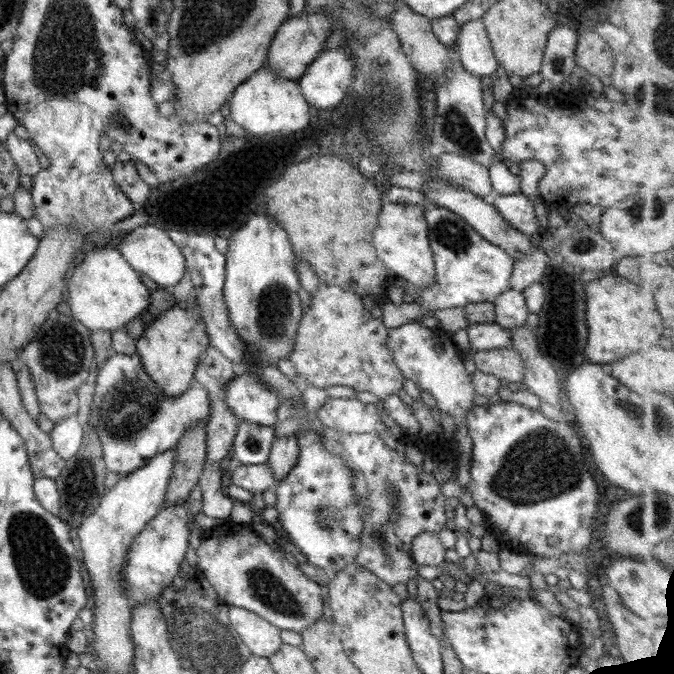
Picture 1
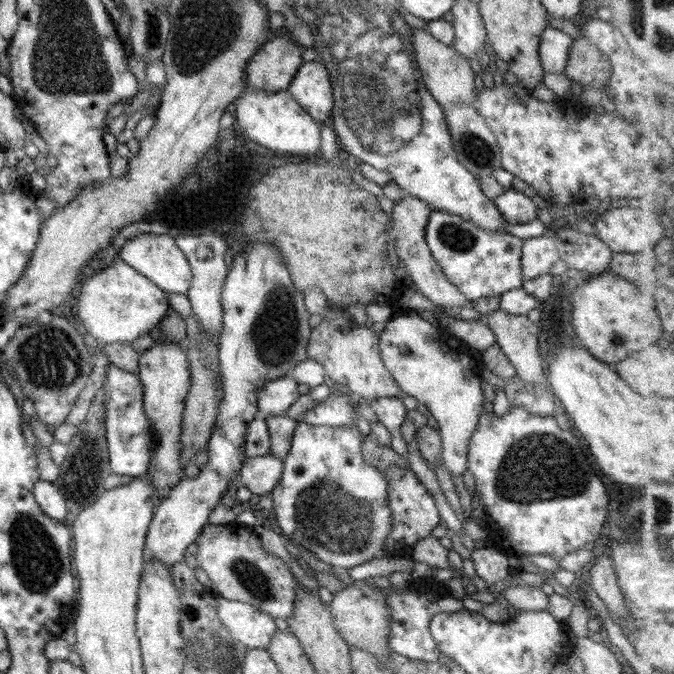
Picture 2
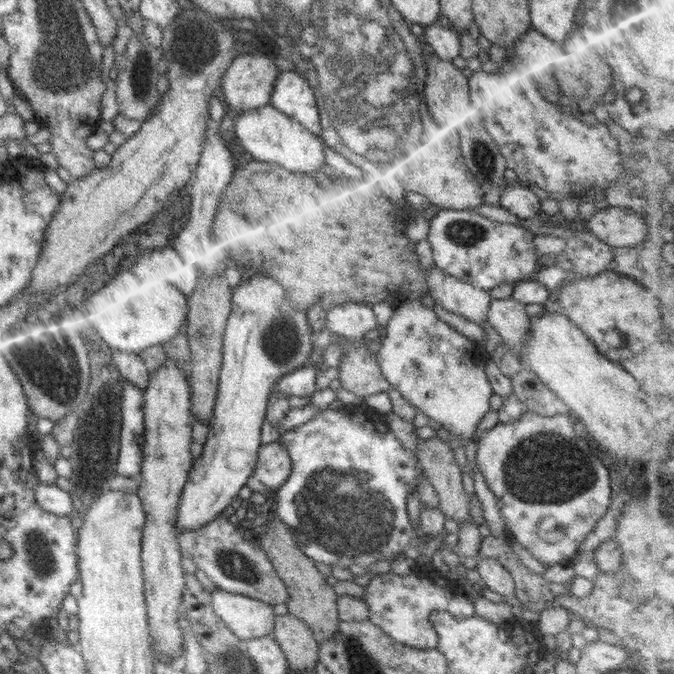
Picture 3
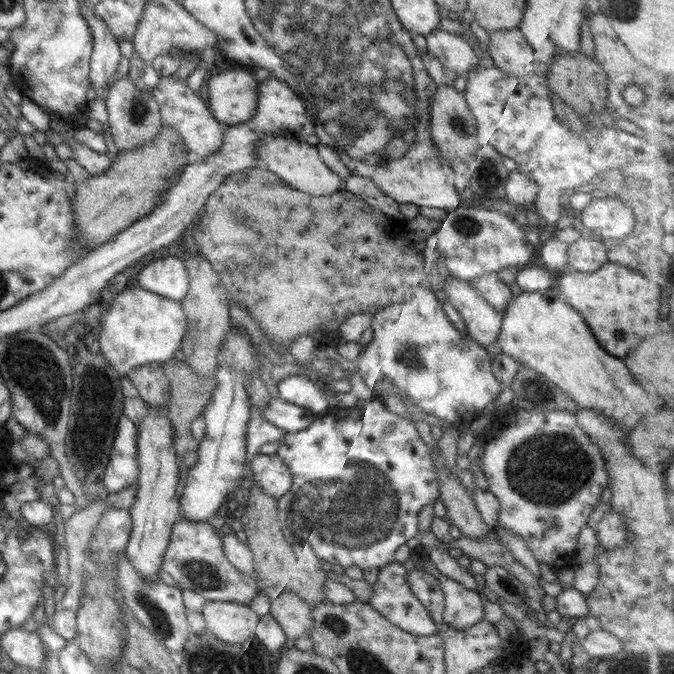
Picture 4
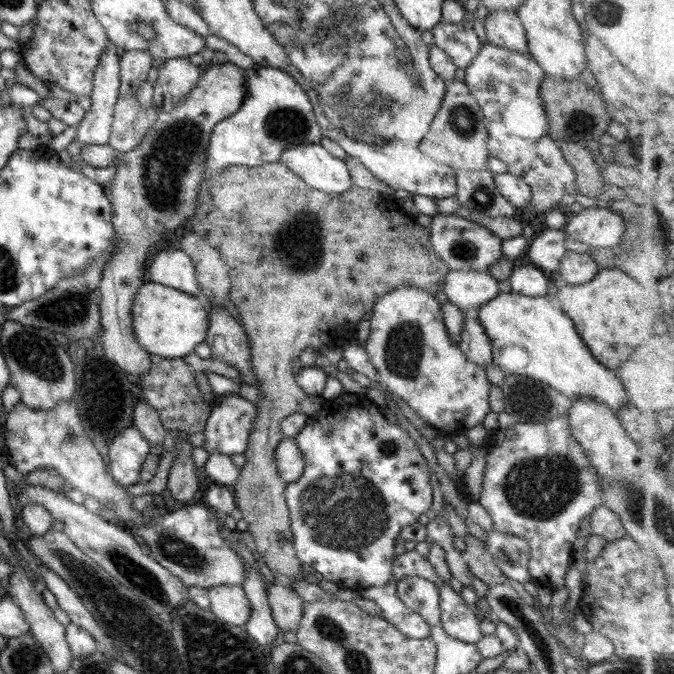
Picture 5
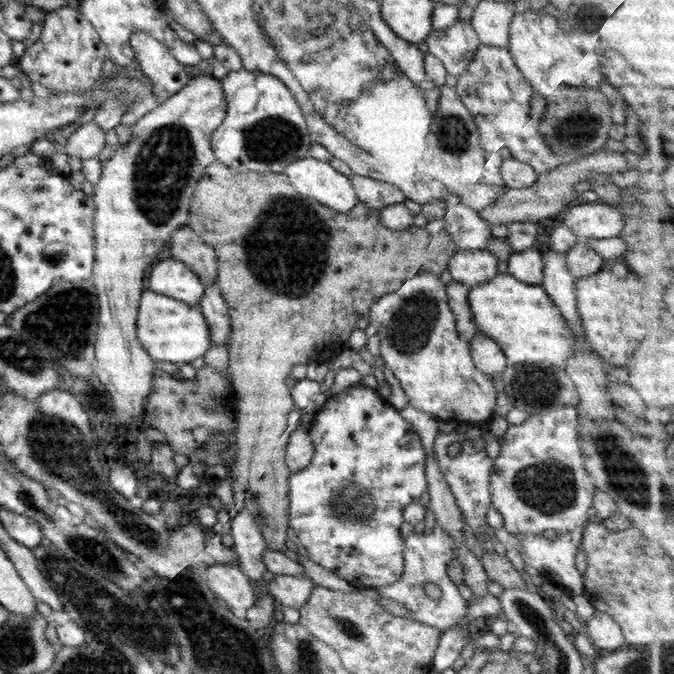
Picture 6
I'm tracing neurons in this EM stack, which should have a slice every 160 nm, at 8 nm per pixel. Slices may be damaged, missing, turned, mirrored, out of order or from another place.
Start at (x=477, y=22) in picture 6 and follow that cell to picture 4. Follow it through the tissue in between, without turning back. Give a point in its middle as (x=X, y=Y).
(x=508, y=49)

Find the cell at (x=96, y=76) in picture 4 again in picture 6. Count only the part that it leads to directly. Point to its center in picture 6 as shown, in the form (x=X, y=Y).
(x=87, y=142)

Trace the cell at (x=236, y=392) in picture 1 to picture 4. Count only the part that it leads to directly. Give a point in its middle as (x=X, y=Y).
(x=298, y=390)

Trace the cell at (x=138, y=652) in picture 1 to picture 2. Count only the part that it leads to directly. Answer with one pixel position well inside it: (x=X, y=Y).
(x=162, y=647)

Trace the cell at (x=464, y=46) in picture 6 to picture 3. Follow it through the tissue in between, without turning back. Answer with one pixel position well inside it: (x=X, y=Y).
(x=445, y=43)

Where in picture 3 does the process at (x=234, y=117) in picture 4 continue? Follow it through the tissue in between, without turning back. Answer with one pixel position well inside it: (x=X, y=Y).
(x=248, y=83)

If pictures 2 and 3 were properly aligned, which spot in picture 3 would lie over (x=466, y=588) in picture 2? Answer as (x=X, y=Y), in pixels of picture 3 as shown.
(x=471, y=585)

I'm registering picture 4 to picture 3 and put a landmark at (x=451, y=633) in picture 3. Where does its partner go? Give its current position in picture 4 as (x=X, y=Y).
(x=451, y=627)

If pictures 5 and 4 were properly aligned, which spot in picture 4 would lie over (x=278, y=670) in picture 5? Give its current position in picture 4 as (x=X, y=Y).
(x=283, y=661)

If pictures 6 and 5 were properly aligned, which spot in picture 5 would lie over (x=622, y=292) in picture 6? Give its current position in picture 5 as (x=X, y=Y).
(x=615, y=300)

